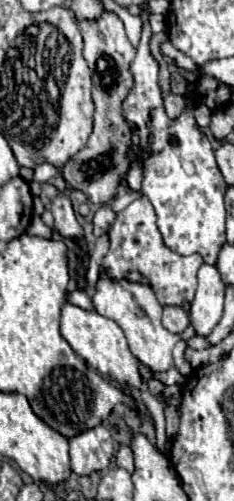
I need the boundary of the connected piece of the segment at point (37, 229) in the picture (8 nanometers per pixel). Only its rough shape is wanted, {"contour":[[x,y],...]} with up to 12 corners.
{"contour":[[34,217],[28,233],[38,237],[52,237],[52,229],[46,227],[40,217]]}

